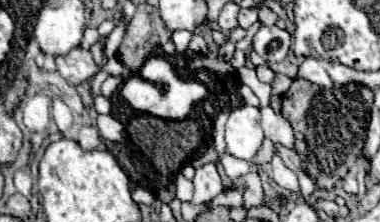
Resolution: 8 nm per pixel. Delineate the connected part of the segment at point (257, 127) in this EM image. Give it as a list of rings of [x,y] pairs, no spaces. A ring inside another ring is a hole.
[[[239,106],[229,114],[225,126],[227,152],[235,158],[251,162],[263,144],[261,112],[255,106]]]

